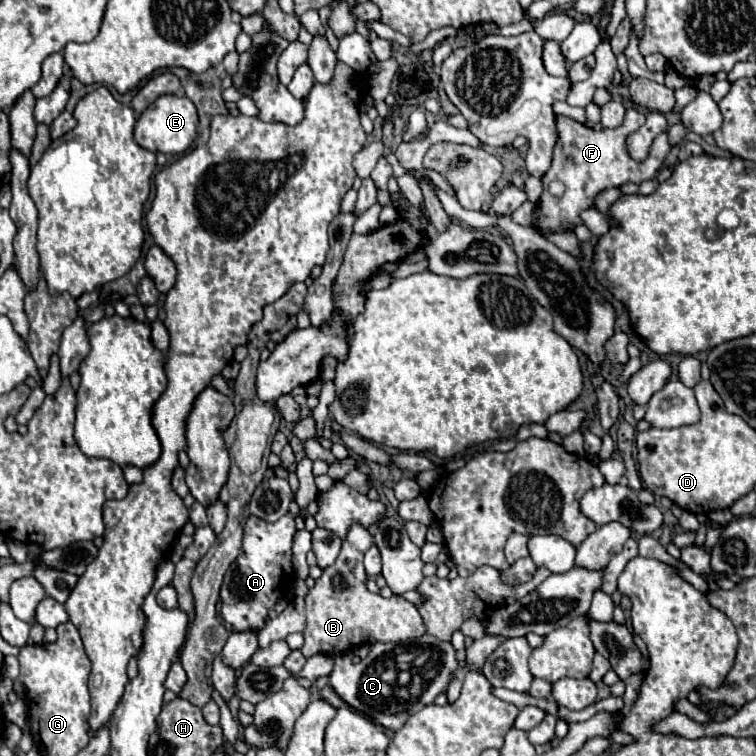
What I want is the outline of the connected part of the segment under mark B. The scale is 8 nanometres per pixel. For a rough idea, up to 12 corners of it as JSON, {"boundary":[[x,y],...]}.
{"boundary":[[349,526],[305,598],[303,656],[425,634],[417,608],[367,590],[373,546]]}

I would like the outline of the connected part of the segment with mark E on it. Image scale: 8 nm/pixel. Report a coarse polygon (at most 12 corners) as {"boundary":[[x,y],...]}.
{"boundary":[[177,94],[153,102],[135,142],[181,154],[197,136],[195,104]]}

